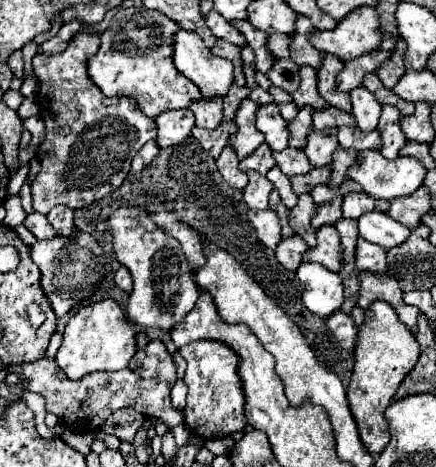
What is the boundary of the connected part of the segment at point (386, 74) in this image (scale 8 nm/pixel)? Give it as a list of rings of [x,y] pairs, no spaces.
[[[396,46],[396,50],[392,52],[392,58],[376,72],[378,78],[382,80],[382,84],[384,84],[388,90],[392,90],[392,88],[398,84],[398,80],[404,76],[404,72],[406,72],[402,56],[404,56],[404,54],[400,54],[400,48]]]

